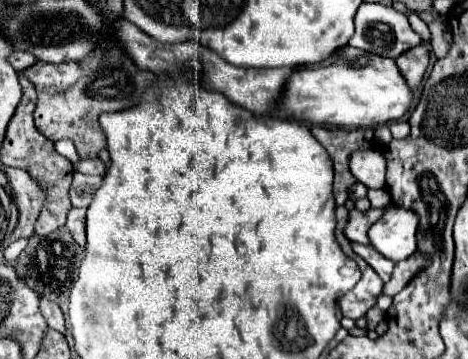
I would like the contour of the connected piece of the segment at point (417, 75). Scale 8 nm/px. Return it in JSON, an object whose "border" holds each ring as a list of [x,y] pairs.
{"border":[[[421,44],[419,48],[411,48],[409,52],[401,54],[397,60],[395,60],[401,76],[405,76],[405,82],[411,86],[411,88],[417,88],[423,80],[423,74],[427,70],[427,64],[429,64],[429,52],[427,48]]]}

